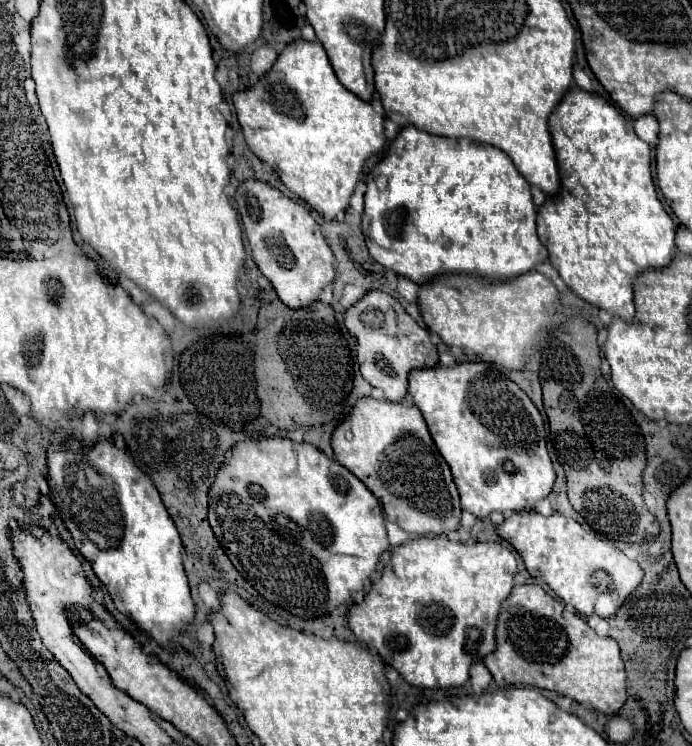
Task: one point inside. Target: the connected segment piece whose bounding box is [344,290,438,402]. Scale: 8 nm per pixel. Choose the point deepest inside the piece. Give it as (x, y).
(389, 344)

